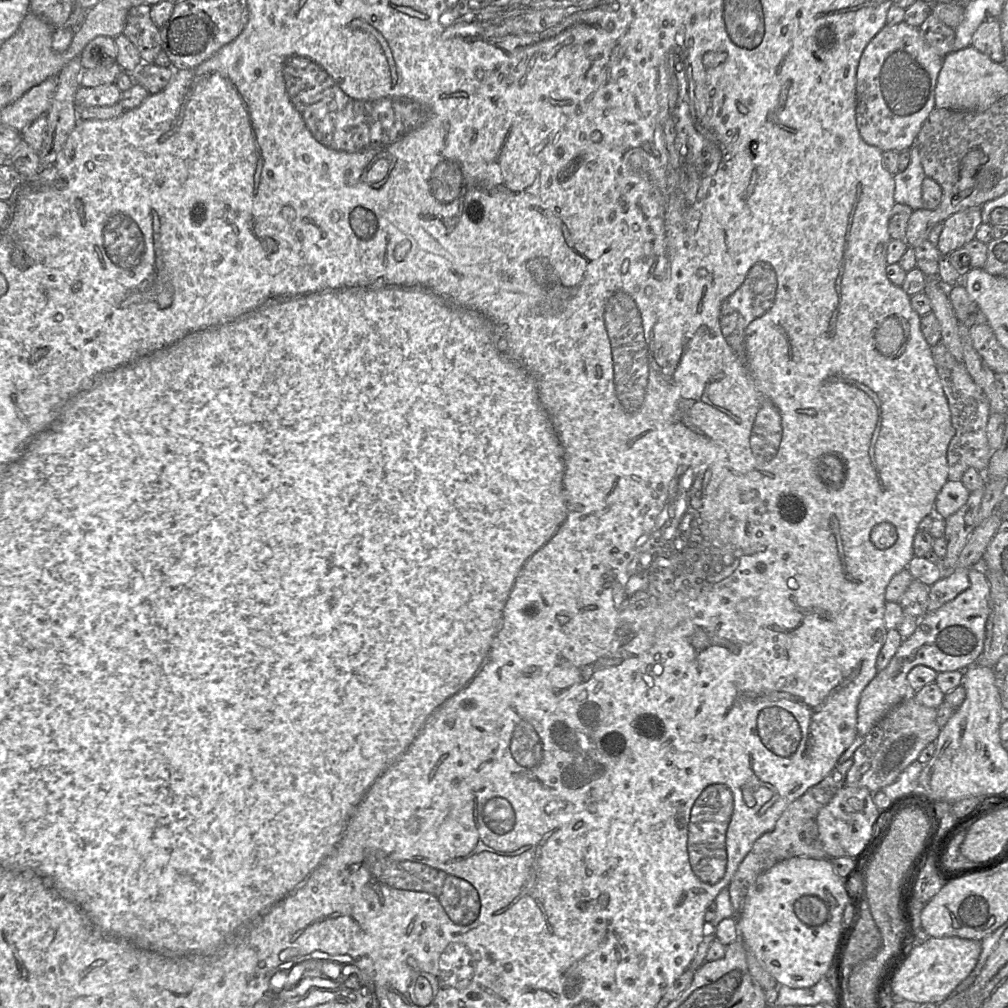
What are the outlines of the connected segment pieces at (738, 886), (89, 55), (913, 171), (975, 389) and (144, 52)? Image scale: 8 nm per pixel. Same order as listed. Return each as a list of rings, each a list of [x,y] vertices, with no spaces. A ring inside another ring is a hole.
[[[849,759],[837,765],[818,784],[809,788],[802,796],[790,803],[777,820],[774,828],[760,836],[753,844],[751,850],[740,863],[731,882],[728,885],[730,900],[735,917],[743,908],[748,888],[755,879],[775,864],[793,857],[808,857],[814,859],[827,858],[827,854],[819,839],[817,814],[833,796],[845,786],[846,775],[853,764]]]
[[[99,35],[83,49],[80,57],[83,69],[106,68],[116,63],[118,47],[114,38]]]
[[[912,145],[909,152],[910,162],[908,167],[904,171],[894,175],[894,201],[896,203],[906,204],[913,210],[918,210],[923,208],[922,182],[926,175],[917,147]]]
[[[941,342],[931,347],[934,363],[947,398],[951,423],[955,430],[948,450],[948,480],[960,481],[968,468],[983,473],[991,458],[991,449],[987,439],[987,423],[990,405],[982,389],[974,382],[963,362],[957,361]]]
[[[149,5],[131,7],[123,31],[145,63],[154,63],[162,50],[160,28],[153,22],[150,12]]]

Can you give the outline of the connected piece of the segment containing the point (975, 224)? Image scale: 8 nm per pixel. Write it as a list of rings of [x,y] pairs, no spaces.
[[[970,207],[948,217],[943,222],[937,249],[942,255],[963,247],[975,238],[981,221],[981,207]]]

